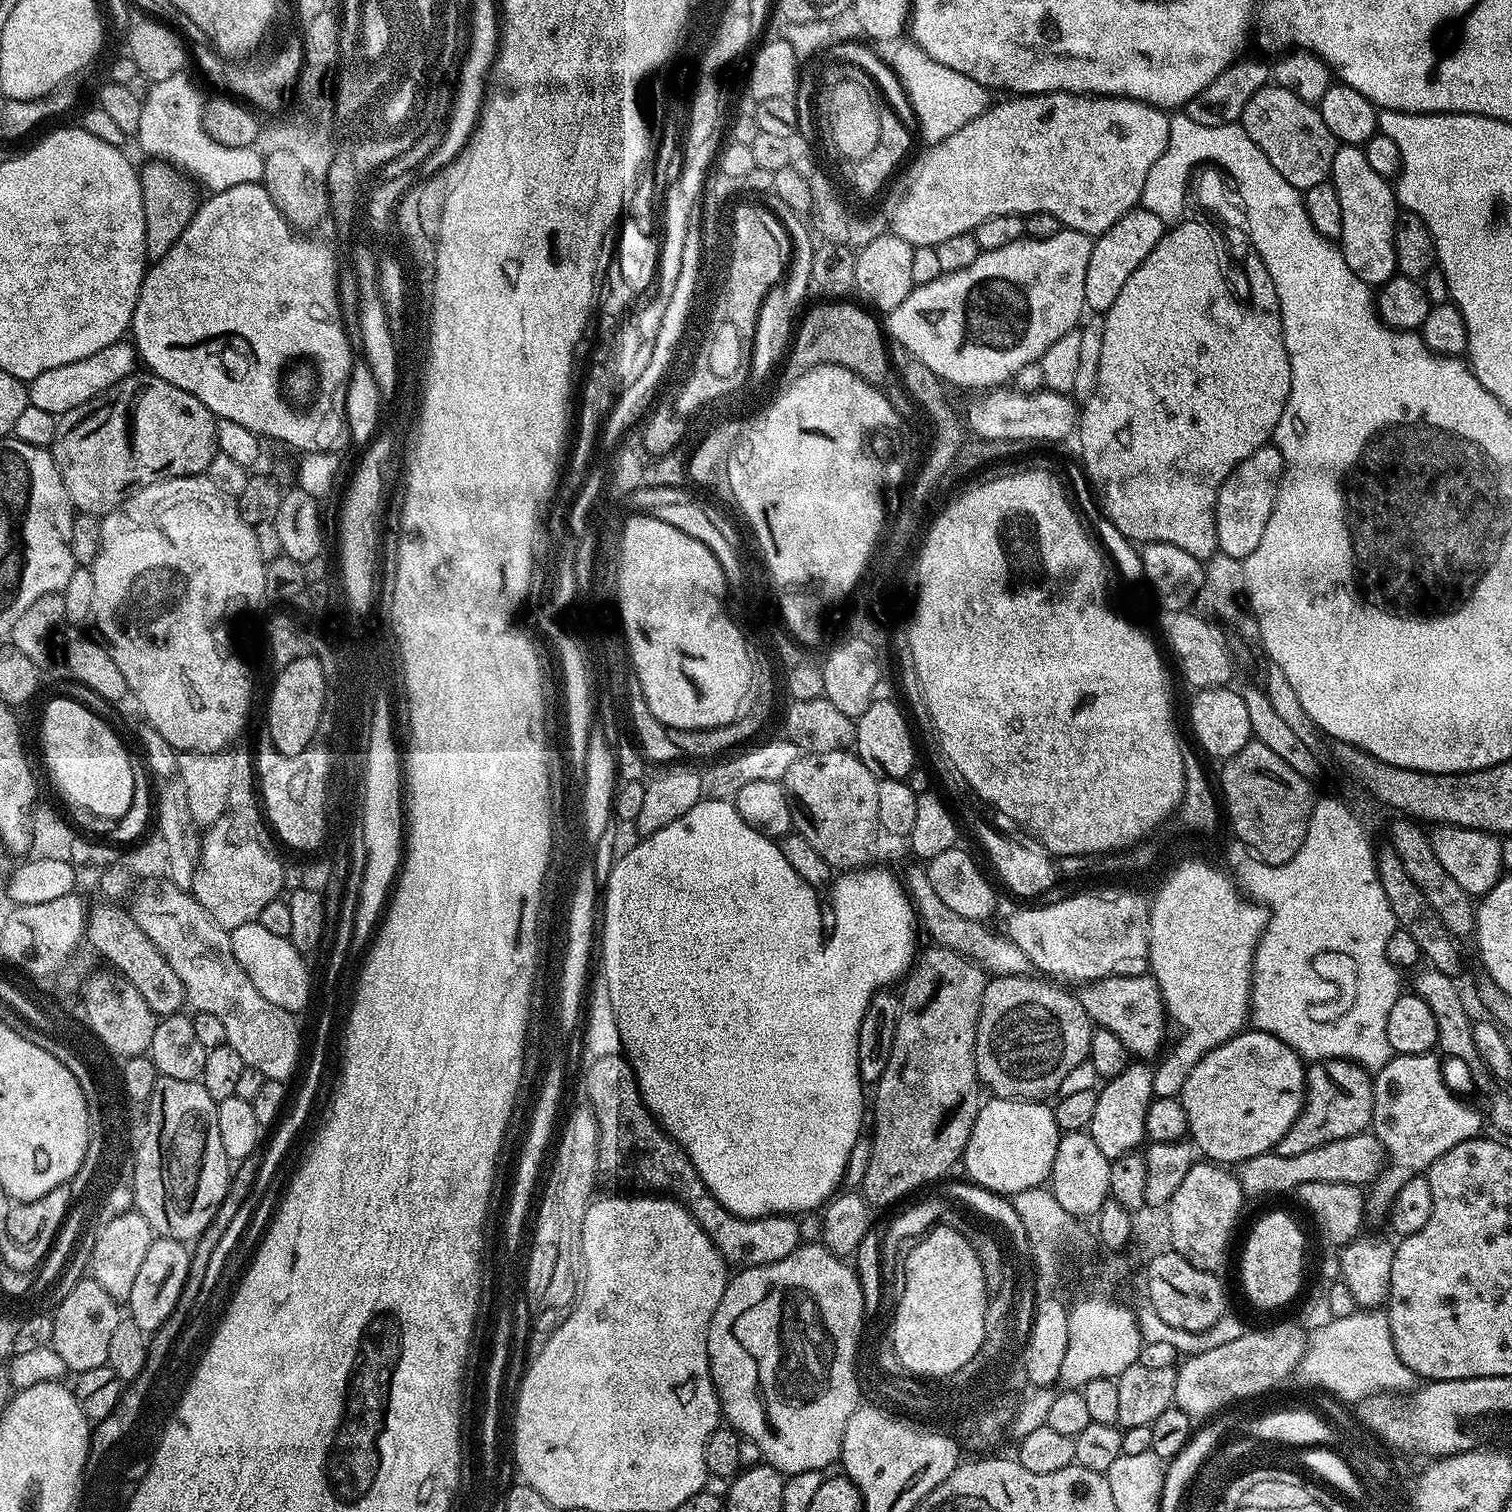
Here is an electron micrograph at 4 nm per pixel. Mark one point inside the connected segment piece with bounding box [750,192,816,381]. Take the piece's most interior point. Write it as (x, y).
(777, 315)

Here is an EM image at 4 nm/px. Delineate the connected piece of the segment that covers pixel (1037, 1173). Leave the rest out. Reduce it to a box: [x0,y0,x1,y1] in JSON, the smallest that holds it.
[962,1098,1062,1198]

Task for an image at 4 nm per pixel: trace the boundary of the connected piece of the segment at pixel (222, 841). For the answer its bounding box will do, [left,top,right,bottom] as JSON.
[190,814,286,930]

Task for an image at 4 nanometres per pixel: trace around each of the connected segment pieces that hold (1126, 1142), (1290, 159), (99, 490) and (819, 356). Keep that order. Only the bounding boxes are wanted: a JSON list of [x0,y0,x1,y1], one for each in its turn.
[[1086,1062,1154,1162],[1238,82,1338,190],[50,370,218,518],[783,299,894,386]]

